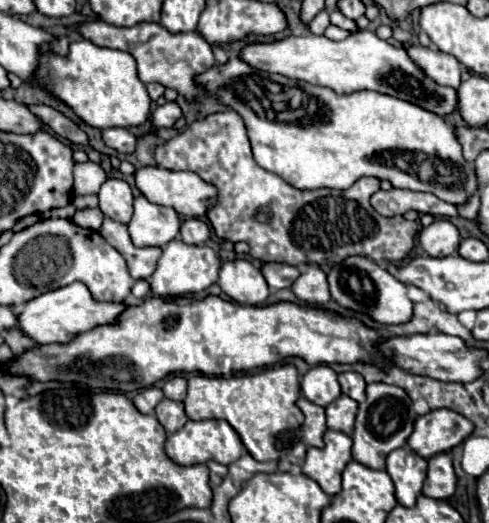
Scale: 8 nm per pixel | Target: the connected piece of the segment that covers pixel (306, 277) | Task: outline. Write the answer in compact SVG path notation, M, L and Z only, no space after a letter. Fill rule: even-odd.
M308 266L308 270L294 282L292 292L308 304L326 304L330 300L328 280L320 266Z

